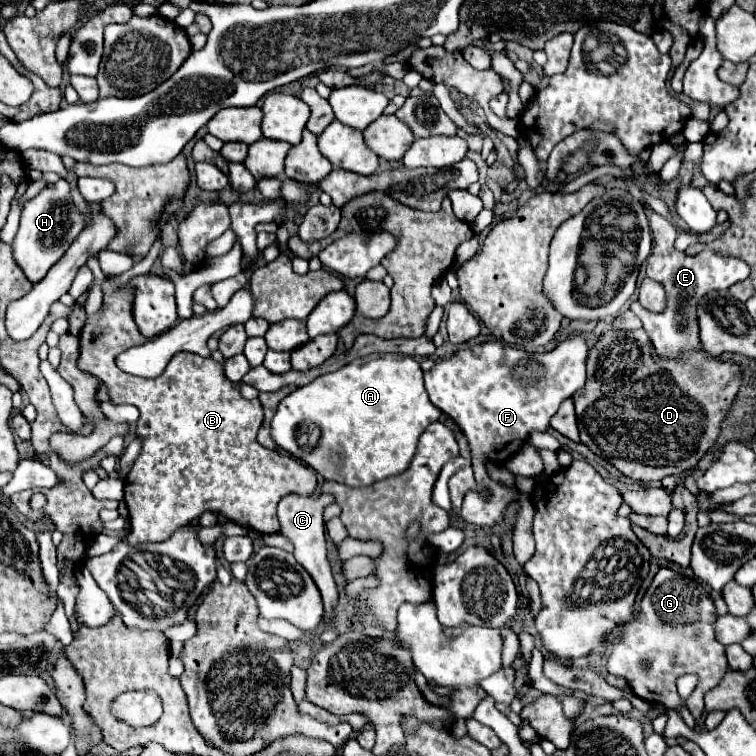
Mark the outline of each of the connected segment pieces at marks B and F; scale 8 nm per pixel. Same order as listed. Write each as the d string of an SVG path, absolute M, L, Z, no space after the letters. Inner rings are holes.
M107 278L103 284L103 306L97 314L87 318L87 324L81 330L79 368L97 376L99 382L107 386L111 404L133 404L141 412L137 420L137 438L143 440L143 446L125 480L125 504L131 518L127 542L131 546L139 546L143 542L167 540L177 528L187 526L203 512L223 514L225 518L261 534L277 534L279 520L275 510L279 500L293 492L311 496L317 488L317 472L309 466L303 466L293 456L279 456L279 452L267 450L257 442L257 430L263 422L261 402L257 398L245 400L239 392L239 384L229 382L225 378L223 364L215 362L213 358L201 358L189 352L175 354L161 378L155 380L121 372L115 364L115 356L135 344L147 342L147 338L139 334L133 322L133 290L129 286L115 290L113 286L115 278Z
M569 334L563 342L559 342L551 352L543 354L529 354L519 348L511 348L501 342L481 342L473 348L465 348L455 352L451 358L437 362L429 372L425 372L425 388L429 394L429 400L445 412L453 422L461 428L469 442L471 450L471 462L475 480L491 490L491 496L485 500L479 494L467 494L463 500L461 516L465 522L473 522L475 526L497 526L505 518L507 506L517 500L517 490L503 486L487 474L485 464L505 464L507 458L511 458L515 452L521 450L521 446L529 440L533 432L545 432L549 428L549 420L557 414L563 400L571 398L577 390L585 386L585 360L587 360L587 342L581 334Z

